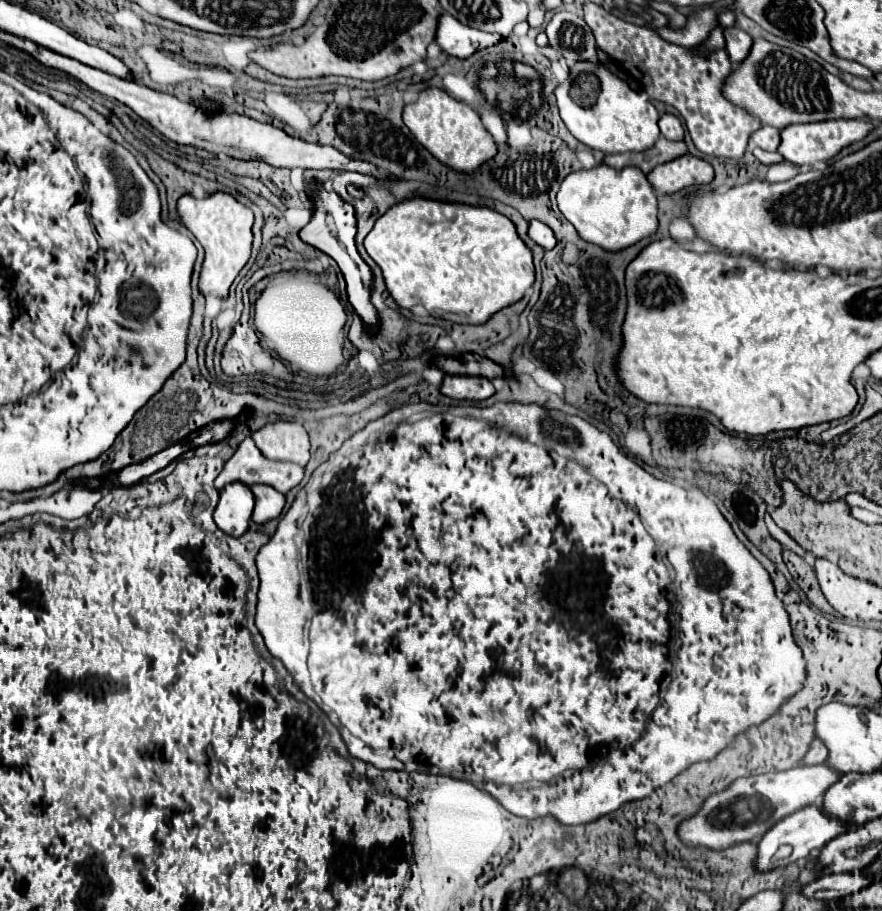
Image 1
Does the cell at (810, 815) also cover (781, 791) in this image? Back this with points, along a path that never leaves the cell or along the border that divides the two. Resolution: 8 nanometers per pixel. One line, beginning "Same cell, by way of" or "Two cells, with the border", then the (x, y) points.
Two cells, with the border (757, 842), (762, 839), (769, 828), (783, 820), (785, 816), (794, 814), (797, 810), (805, 808), (805, 806), (821, 806)

